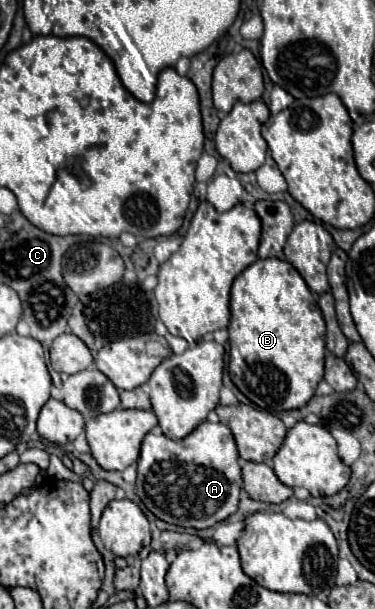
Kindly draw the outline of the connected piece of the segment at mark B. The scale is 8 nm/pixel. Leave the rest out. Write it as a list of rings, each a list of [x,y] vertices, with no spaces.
[[[275,257],[257,259],[233,281],[229,347],[231,381],[257,407],[271,413],[301,409],[315,395],[325,365],[325,321],[313,293],[291,263]]]

